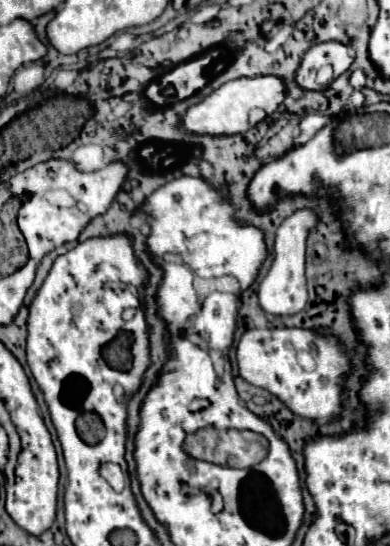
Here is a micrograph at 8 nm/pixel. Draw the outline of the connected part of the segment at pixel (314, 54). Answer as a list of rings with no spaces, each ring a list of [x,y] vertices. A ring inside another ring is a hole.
[[[339,41],[317,43],[305,53],[305,57],[297,69],[297,83],[305,89],[321,91],[333,79],[337,79],[341,73],[345,73],[351,67],[351,63],[353,63],[353,57],[349,55],[349,51],[343,43],[339,43]],[[327,65],[331,65],[329,79],[321,77],[321,71]]]

